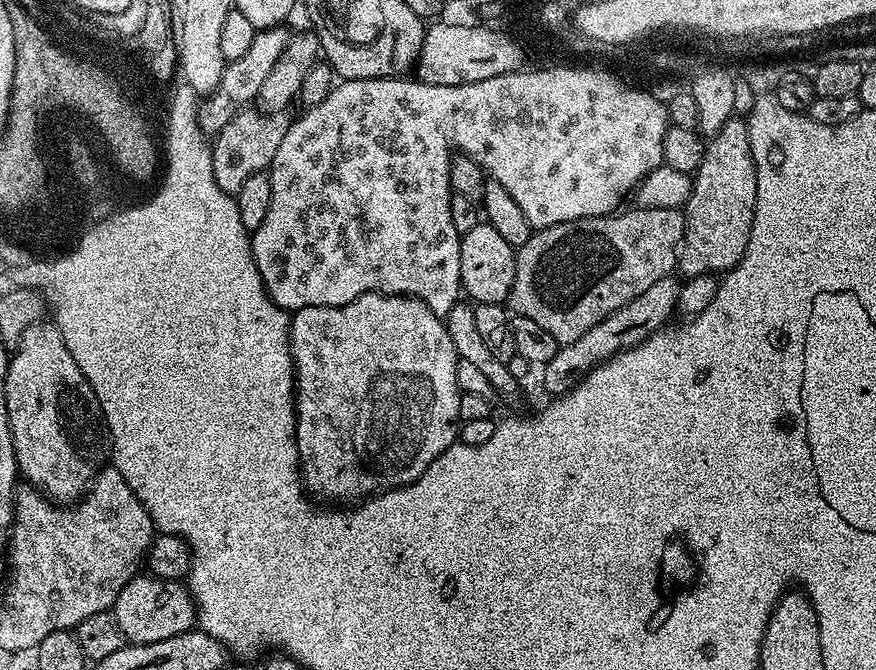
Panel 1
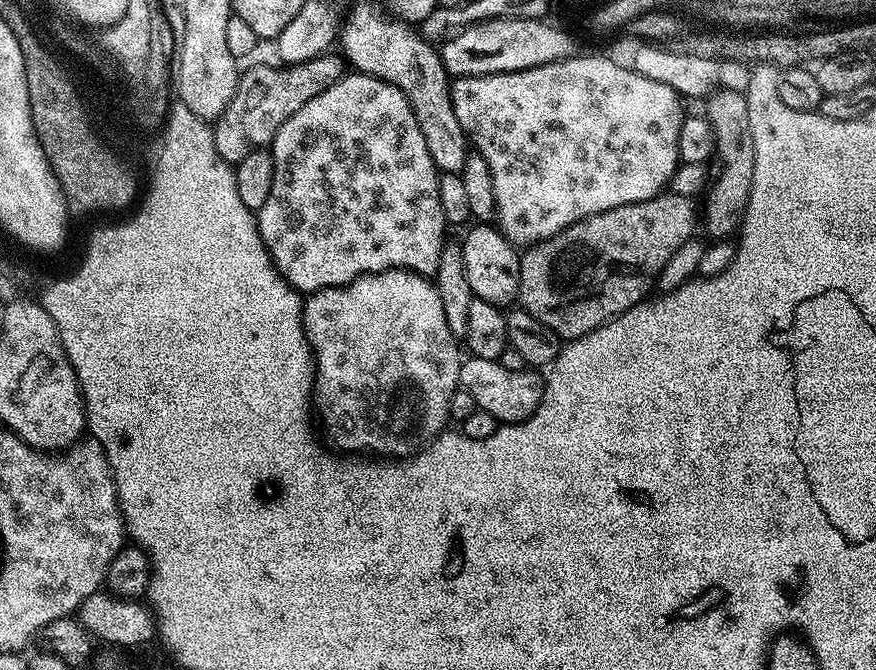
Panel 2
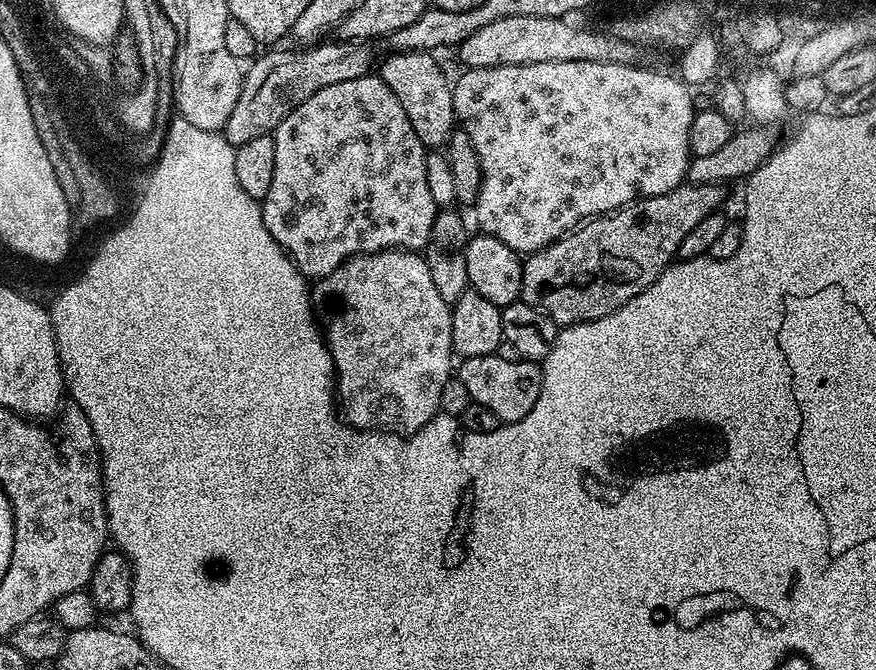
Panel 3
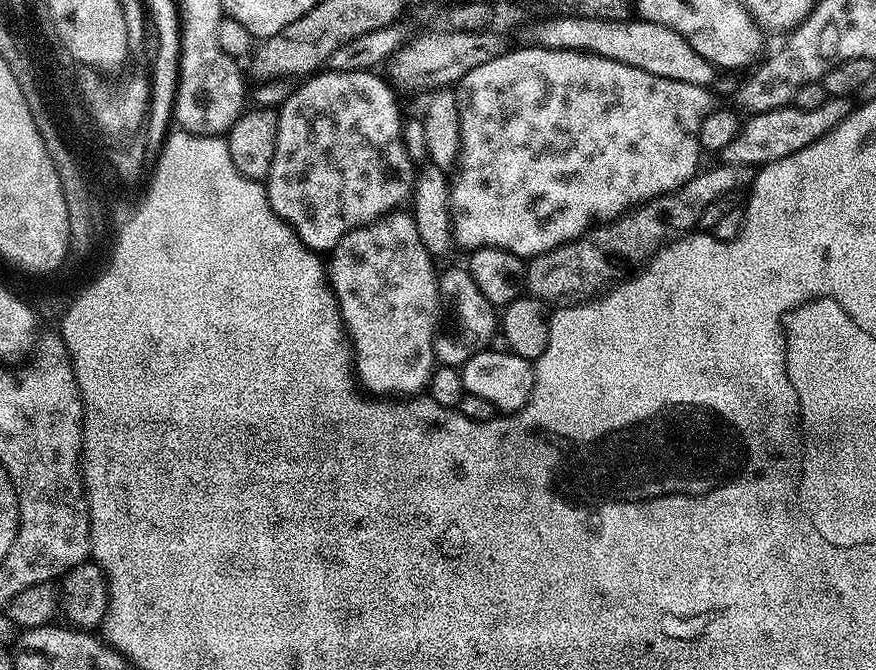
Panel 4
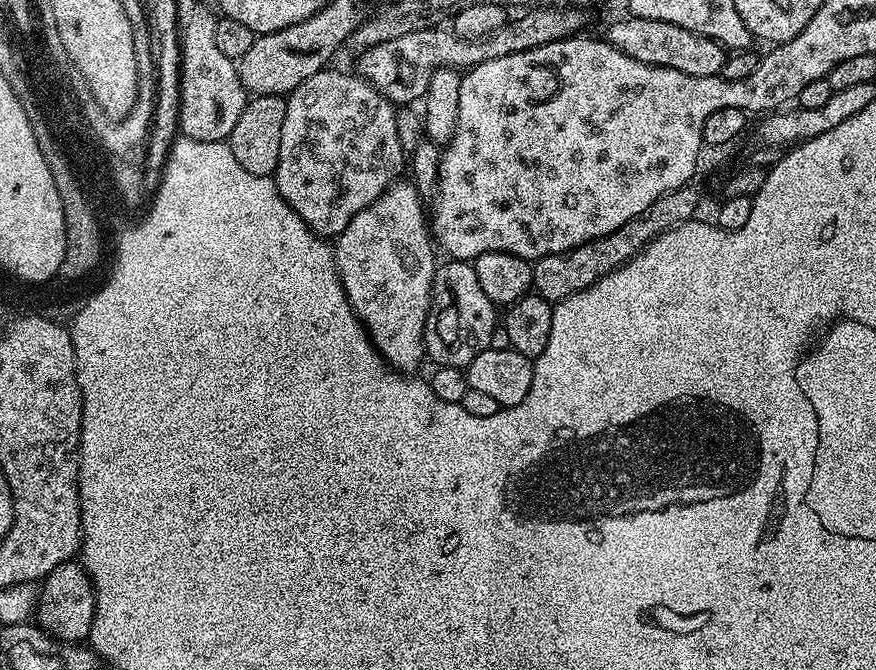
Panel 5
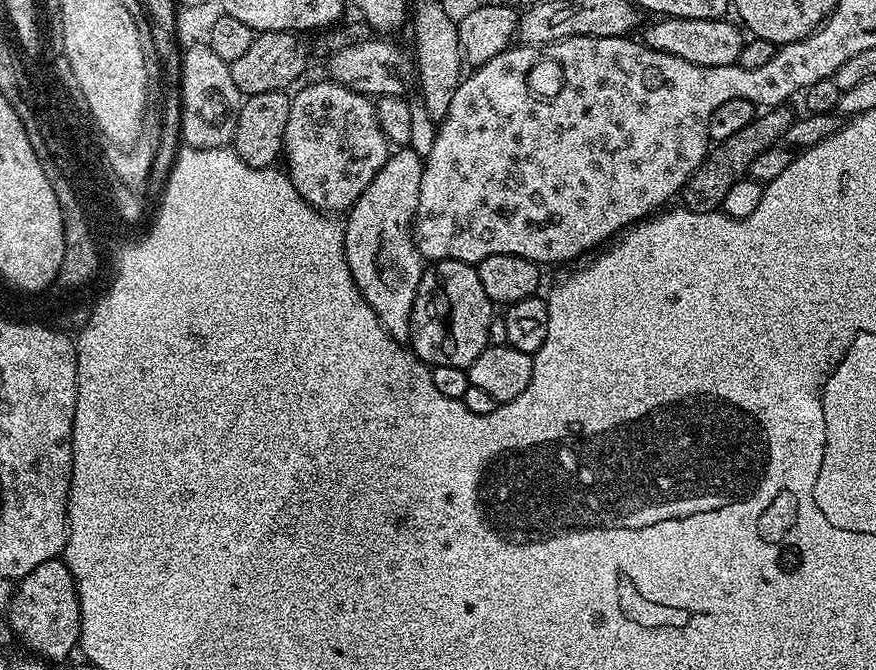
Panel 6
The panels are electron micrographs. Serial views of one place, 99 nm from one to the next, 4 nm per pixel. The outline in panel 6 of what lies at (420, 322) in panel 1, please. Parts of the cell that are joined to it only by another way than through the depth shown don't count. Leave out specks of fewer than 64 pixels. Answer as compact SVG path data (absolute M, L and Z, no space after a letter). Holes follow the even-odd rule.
M400 146L389 155L388 160L378 170L377 176L366 186L347 213L344 225L344 261L348 263L350 274L362 294L364 303L375 311L376 317L394 340L407 341L412 335L412 307L418 294L418 282L422 278L426 261L420 255L417 241L414 239L414 221L420 206L420 187L424 161L412 148Z

